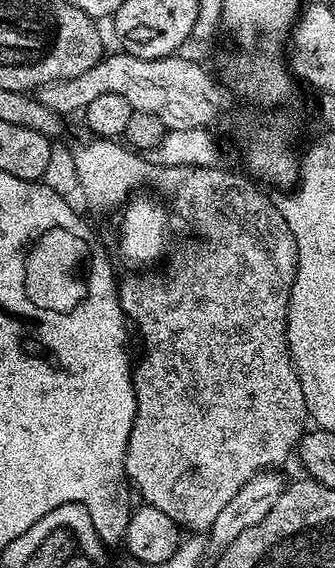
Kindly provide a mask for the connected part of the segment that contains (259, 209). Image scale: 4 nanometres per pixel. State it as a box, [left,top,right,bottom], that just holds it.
[73,137,308,532]

